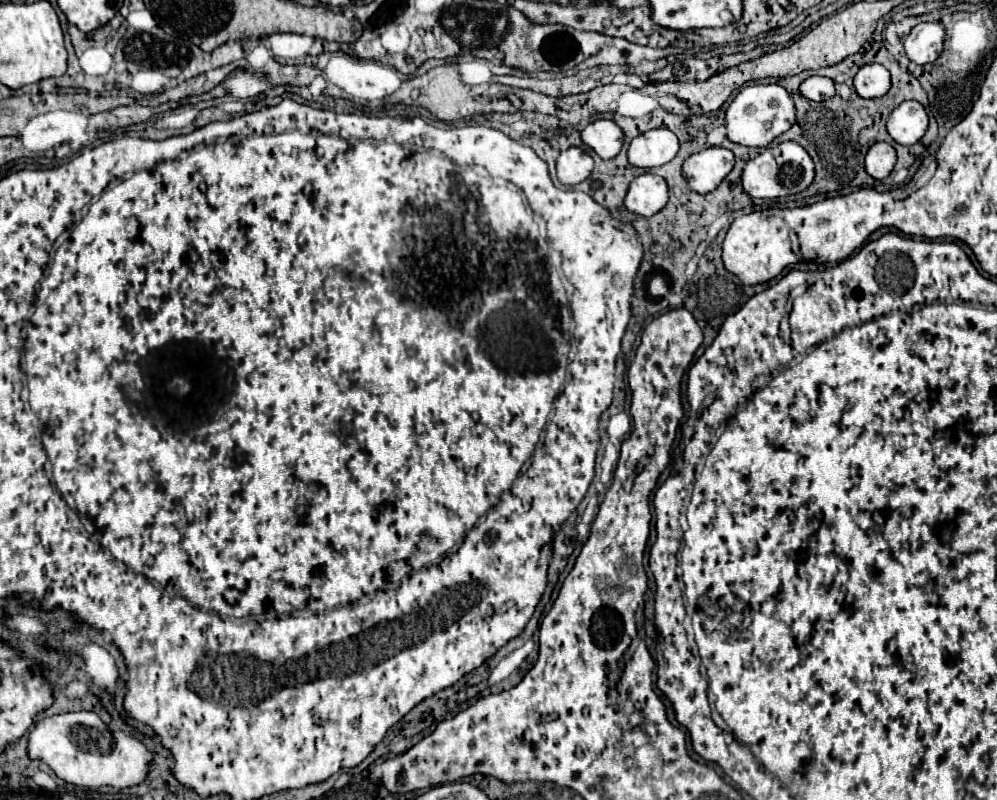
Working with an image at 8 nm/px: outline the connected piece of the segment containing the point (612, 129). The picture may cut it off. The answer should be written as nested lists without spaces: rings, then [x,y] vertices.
[[[595,120],[581,132],[583,144],[593,148],[603,160],[611,160],[619,154],[623,138],[625,134],[621,134],[621,128],[613,120]]]

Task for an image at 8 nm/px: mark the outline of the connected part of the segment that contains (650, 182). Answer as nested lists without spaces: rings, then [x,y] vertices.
[[[655,174],[637,176],[627,192],[625,208],[639,216],[653,216],[667,204],[667,182]]]

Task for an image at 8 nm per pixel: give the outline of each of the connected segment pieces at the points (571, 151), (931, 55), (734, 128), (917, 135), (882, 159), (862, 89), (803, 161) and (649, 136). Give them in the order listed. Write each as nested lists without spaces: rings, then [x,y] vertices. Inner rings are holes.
[[[567,148],[557,158],[557,178],[563,186],[575,186],[591,176],[593,158],[583,148]]]
[[[921,22],[905,38],[905,54],[915,64],[935,62],[943,52],[945,28],[939,22]]]
[[[753,84],[745,86],[737,98],[731,102],[727,116],[727,138],[731,142],[743,144],[743,146],[759,146],[765,148],[769,142],[773,142],[777,136],[789,130],[795,122],[795,106],[791,94],[779,86],[779,84]]]
[[[907,100],[901,106],[897,106],[889,120],[887,120],[887,130],[889,136],[897,144],[911,146],[923,138],[927,132],[927,112],[919,102]]]
[[[877,142],[869,148],[867,152],[867,158],[865,158],[865,168],[867,172],[877,178],[877,180],[883,180],[891,174],[893,166],[897,162],[897,154],[895,154],[895,148],[887,142]]]
[[[867,64],[855,76],[855,90],[861,98],[879,98],[891,86],[891,74],[881,64]]]
[[[781,142],[773,148],[765,148],[743,170],[743,188],[753,198],[783,198],[803,192],[815,178],[815,164],[797,142]]]
[[[649,130],[629,146],[629,162],[639,168],[653,168],[671,162],[679,152],[679,140],[671,130]]]

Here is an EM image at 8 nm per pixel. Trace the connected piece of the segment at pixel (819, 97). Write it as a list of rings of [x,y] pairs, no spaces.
[[[811,76],[801,84],[801,94],[813,102],[823,102],[835,96],[835,88],[833,88],[833,80],[825,78],[825,76]]]

